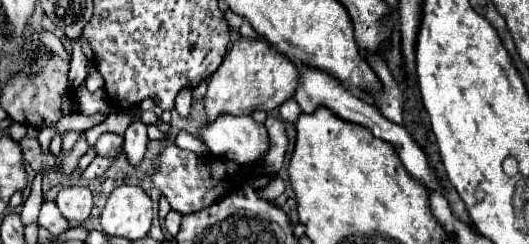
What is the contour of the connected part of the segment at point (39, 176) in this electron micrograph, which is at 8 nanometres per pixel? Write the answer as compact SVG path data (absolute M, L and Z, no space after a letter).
M43 172L35 174L33 186L31 186L31 196L25 200L23 208L21 208L21 222L23 226L29 226L33 222L37 222L37 214L43 202L43 190L41 190L41 180L43 180Z

